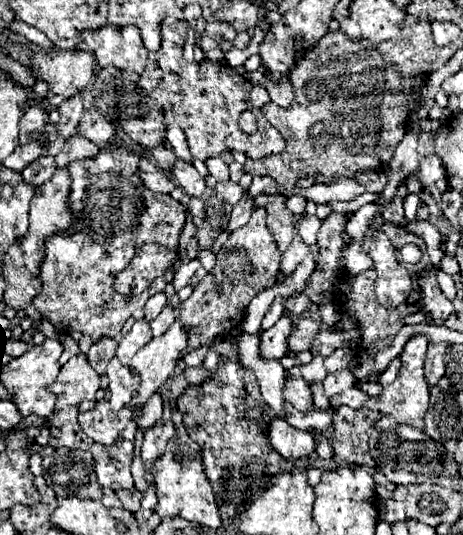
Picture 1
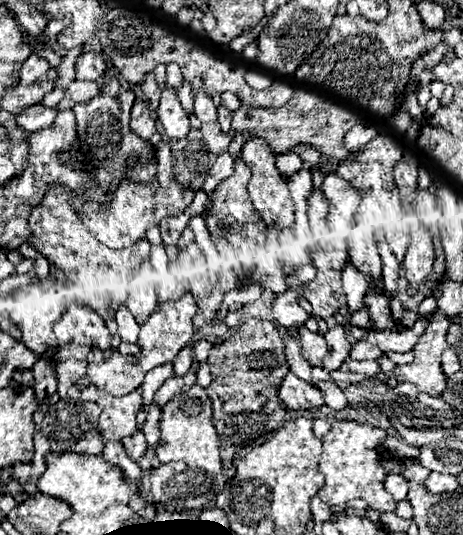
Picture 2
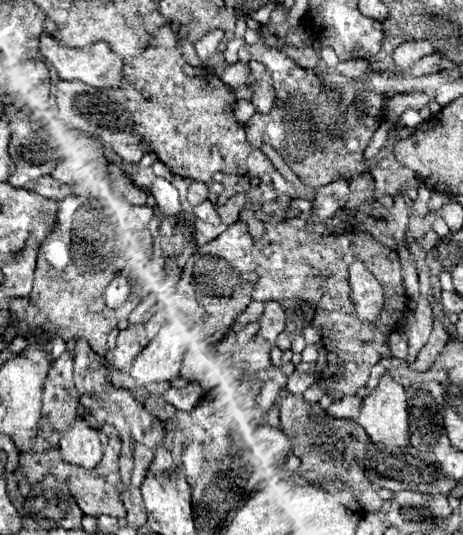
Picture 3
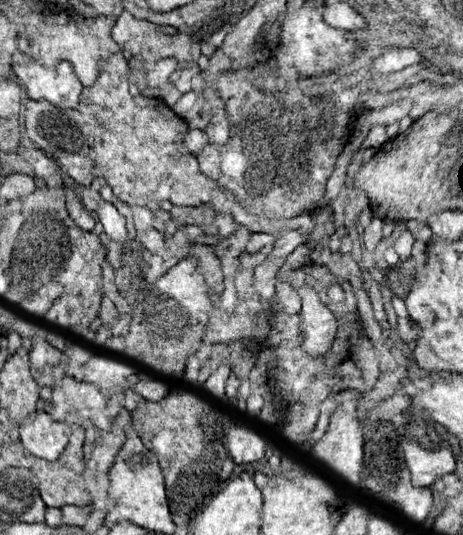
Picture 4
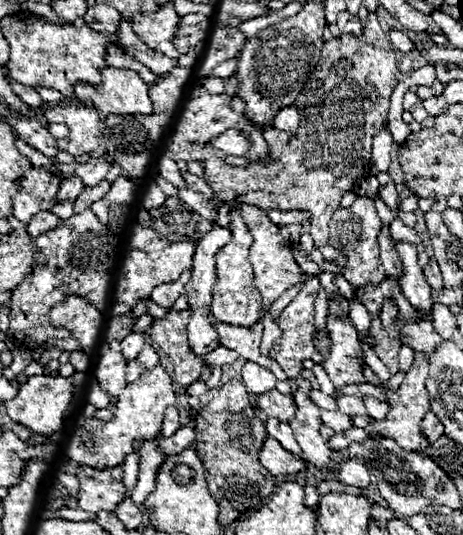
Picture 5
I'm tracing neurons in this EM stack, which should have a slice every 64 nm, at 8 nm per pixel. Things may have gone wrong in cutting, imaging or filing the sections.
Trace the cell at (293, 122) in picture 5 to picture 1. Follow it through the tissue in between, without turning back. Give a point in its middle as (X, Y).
(281, 92)

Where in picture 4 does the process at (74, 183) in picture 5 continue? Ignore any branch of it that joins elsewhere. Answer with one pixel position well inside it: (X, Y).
(8, 138)

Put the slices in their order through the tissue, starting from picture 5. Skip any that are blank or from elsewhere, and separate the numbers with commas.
5, 2, 1, 4, 3

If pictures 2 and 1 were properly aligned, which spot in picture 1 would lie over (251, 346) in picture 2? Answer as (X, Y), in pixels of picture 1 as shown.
(231, 389)

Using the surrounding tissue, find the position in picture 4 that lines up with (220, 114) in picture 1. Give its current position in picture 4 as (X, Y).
(148, 155)

